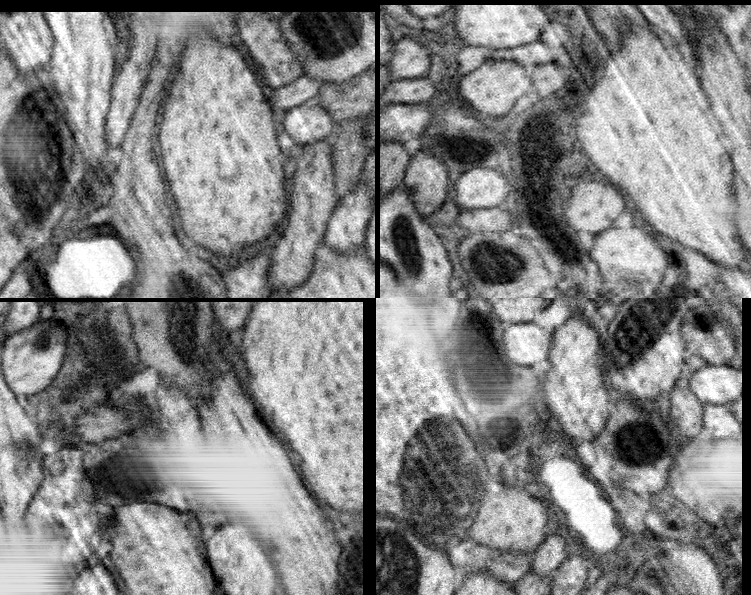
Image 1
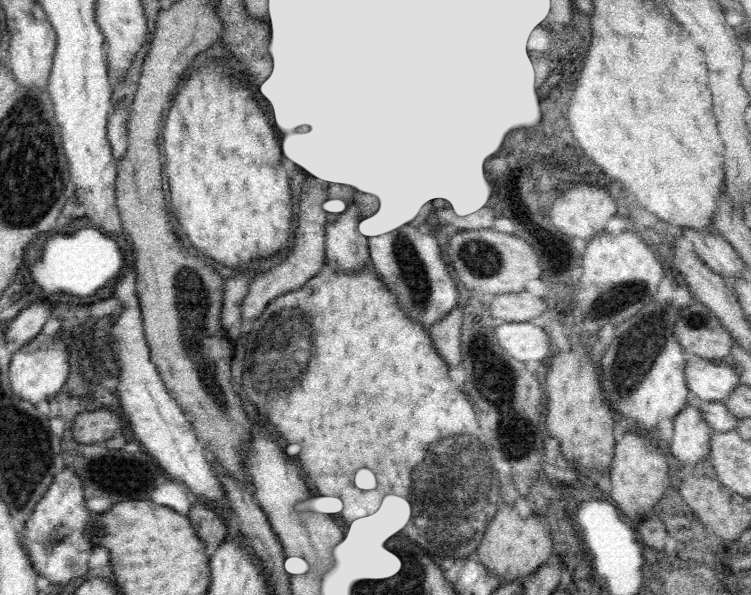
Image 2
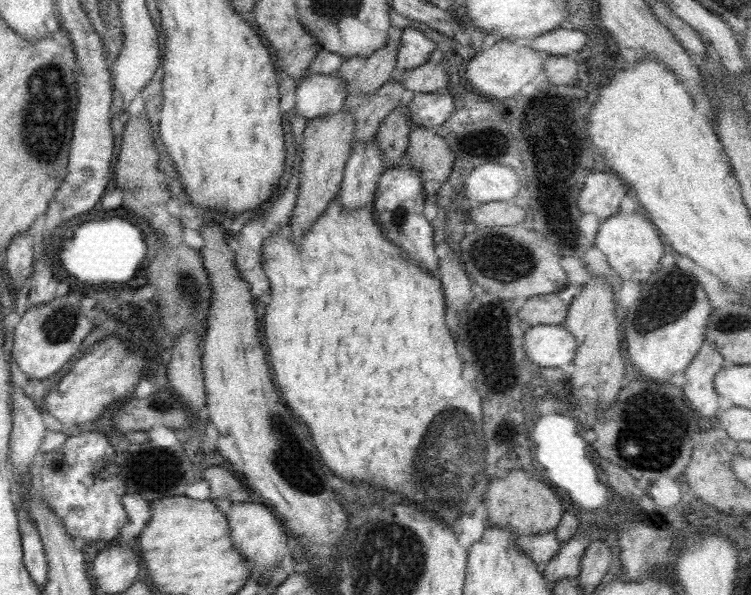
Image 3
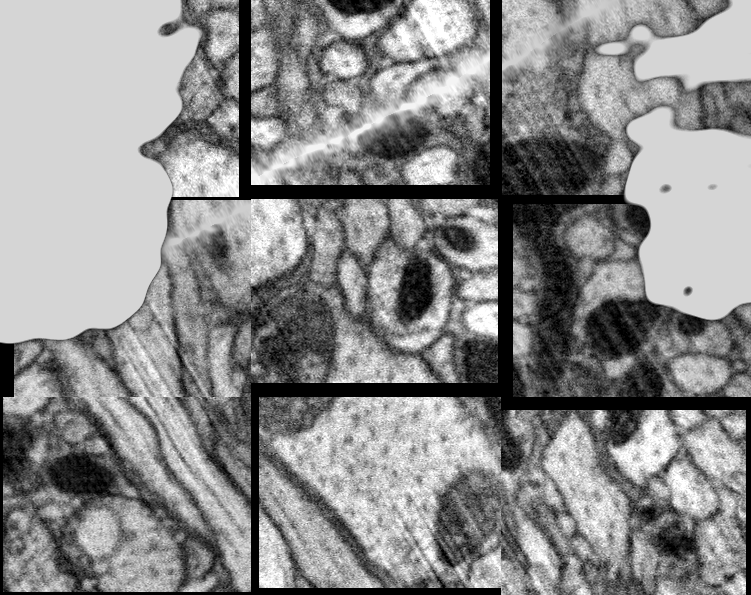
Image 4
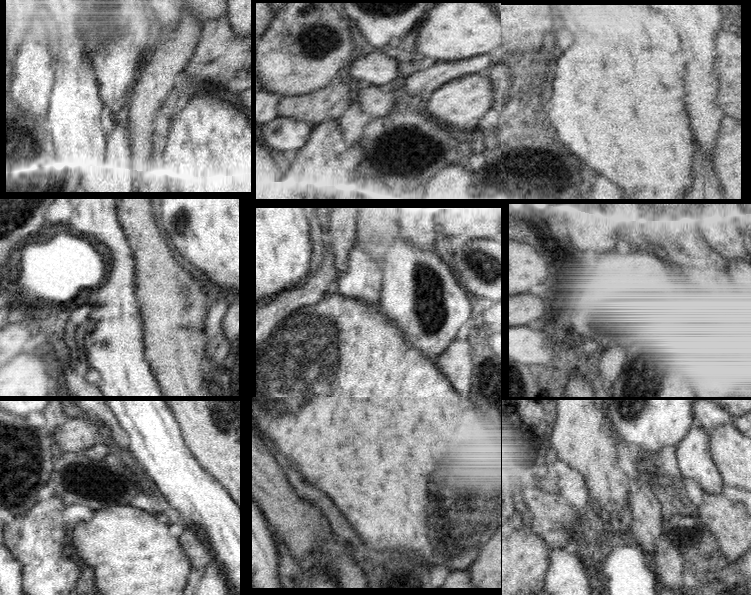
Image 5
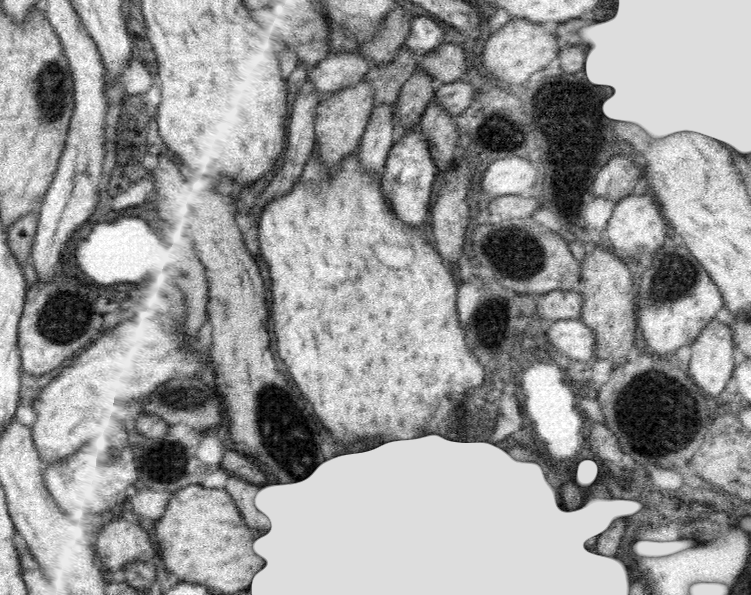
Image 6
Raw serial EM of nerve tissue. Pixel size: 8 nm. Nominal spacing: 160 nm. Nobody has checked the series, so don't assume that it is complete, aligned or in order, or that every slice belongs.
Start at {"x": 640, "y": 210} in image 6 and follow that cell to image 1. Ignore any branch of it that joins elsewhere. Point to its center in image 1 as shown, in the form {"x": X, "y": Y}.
{"x": 631, "y": 266}

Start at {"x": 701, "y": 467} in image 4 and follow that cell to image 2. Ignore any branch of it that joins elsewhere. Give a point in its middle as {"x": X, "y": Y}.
{"x": 737, "y": 458}

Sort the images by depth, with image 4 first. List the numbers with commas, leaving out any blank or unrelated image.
4, 5, 2, 1, 3, 6

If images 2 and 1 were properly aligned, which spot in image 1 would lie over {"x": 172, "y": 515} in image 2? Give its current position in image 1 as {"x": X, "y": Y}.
{"x": 159, "y": 519}

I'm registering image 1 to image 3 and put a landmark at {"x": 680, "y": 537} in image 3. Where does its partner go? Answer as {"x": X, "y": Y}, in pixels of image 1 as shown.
{"x": 670, "y": 537}

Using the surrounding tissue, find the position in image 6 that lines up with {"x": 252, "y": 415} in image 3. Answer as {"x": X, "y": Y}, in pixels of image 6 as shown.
{"x": 254, "y": 409}

